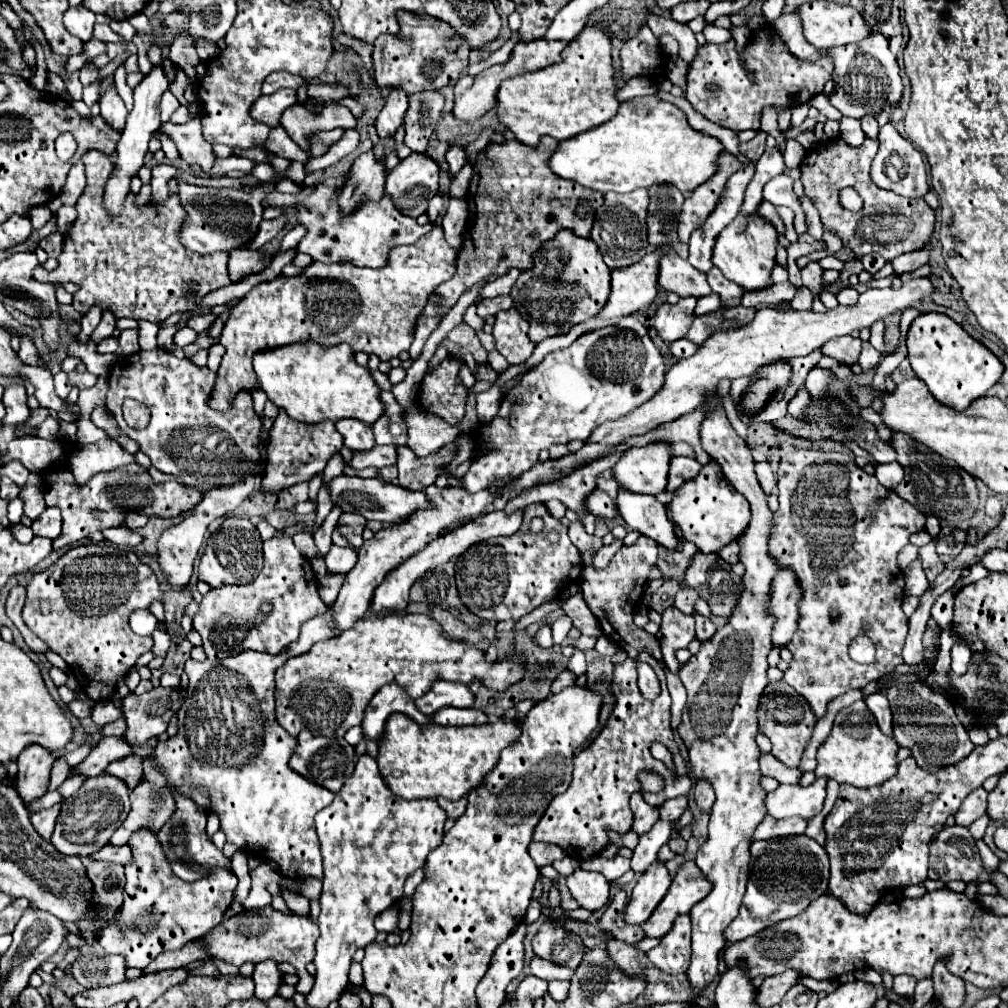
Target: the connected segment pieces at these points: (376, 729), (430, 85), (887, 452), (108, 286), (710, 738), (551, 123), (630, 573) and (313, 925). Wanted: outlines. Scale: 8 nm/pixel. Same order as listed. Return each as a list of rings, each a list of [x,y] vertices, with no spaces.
[[[384,685],[374,695],[370,705],[366,707],[366,721],[362,723],[366,739],[378,741],[382,737],[382,733],[384,733],[386,719],[392,713],[404,713],[404,715],[412,717],[420,725],[430,721],[430,717],[426,717],[424,713],[420,713],[416,709],[414,699],[410,695],[406,695],[406,691],[402,687],[398,687],[398,685]]]
[[[410,11],[396,13],[402,37],[382,35],[374,41],[374,83],[384,87],[400,87],[408,95],[420,91],[440,91],[446,85],[456,85],[468,67],[468,49],[462,45],[458,53],[450,53],[444,49],[446,41],[450,41],[450,25],[444,21],[436,21],[432,17],[420,17]]]
[[[814,367],[808,373],[808,377],[806,377],[806,389],[810,393],[810,403],[806,407],[806,413],[800,419],[794,419],[794,417],[788,415],[788,417],[782,417],[778,421],[772,421],[774,429],[778,429],[778,431],[782,431],[786,435],[794,435],[794,437],[808,439],[812,443],[818,443],[818,441],[836,441],[836,443],[854,441],[862,449],[870,451],[878,463],[892,463],[892,461],[895,461],[897,457],[896,452],[888,443],[884,443],[878,437],[876,427],[872,423],[868,423],[868,421],[864,421],[860,417],[860,407],[854,403],[854,399],[850,397],[848,389],[842,389],[842,393],[832,391],[830,389],[830,383],[832,381],[834,381],[832,371]]]
[[[94,151],[84,153],[82,163],[86,167],[86,187],[76,203],[78,219],[64,237],[64,251],[58,257],[60,265],[58,269],[50,273],[41,273],[39,264],[33,271],[34,279],[42,283],[62,285],[68,282],[78,283],[80,289],[74,293],[74,309],[80,315],[86,315],[90,307],[100,307],[102,311],[112,311],[116,319],[130,317],[136,321],[152,321],[152,323],[162,323],[174,313],[196,311],[204,295],[232,283],[228,277],[228,269],[226,269],[228,253],[198,255],[180,243],[178,233],[186,221],[186,213],[180,205],[178,195],[170,195],[164,203],[148,203],[144,207],[136,207],[134,195],[130,193],[122,215],[110,217],[102,209],[102,193],[104,193],[104,185],[112,173],[114,163],[104,153],[94,153]]]
[[[724,409],[706,411],[700,423],[700,443],[702,449],[722,467],[724,479],[748,499],[752,507],[752,519],[744,537],[738,539],[740,563],[746,567],[746,573],[742,577],[744,593],[740,597],[740,605],[728,623],[716,631],[714,639],[704,641],[698,655],[680,665],[678,673],[688,691],[688,701],[682,709],[682,723],[678,727],[678,733],[690,753],[692,773],[698,775],[698,771],[702,771],[702,775],[712,783],[716,791],[716,803],[712,807],[708,823],[708,839],[702,843],[696,855],[696,865],[710,879],[712,891],[690,911],[692,963],[686,971],[686,977],[690,981],[692,995],[686,1003],[692,1007],[718,971],[718,959],[726,943],[724,929],[738,915],[742,897],[746,893],[750,865],[748,847],[752,843],[754,829],[766,817],[766,791],[760,787],[760,751],[754,737],[758,733],[758,701],[764,687],[768,685],[766,657],[772,649],[770,633],[774,617],[768,615],[766,603],[770,601],[770,581],[774,579],[774,573],[778,573],[778,565],[774,565],[774,559],[768,553],[772,511],[768,509],[766,495],[762,493],[758,479],[754,477],[754,459],[750,455],[750,449],[746,447],[744,439],[738,437],[738,433],[732,429]]]
[[[592,25],[578,35],[578,45],[562,53],[560,63],[506,79],[498,91],[498,119],[530,147],[536,147],[544,135],[566,141],[610,121],[620,107],[616,91],[610,33],[602,25]]]
[[[640,535],[634,545],[630,545],[630,547],[624,545],[612,557],[612,561],[606,569],[596,569],[596,567],[584,569],[582,591],[584,591],[584,601],[586,601],[588,609],[598,619],[600,629],[604,631],[604,635],[610,637],[620,649],[624,649],[630,659],[636,657],[640,651],[650,651],[658,661],[664,661],[658,639],[654,635],[650,635],[648,631],[636,627],[634,621],[632,621],[634,609],[642,603],[648,573],[656,565],[656,555],[658,555],[658,543],[650,537]]]
[[[272,907],[256,909],[256,911],[244,911],[240,915],[230,917],[228,921],[220,923],[218,929],[214,929],[210,935],[204,937],[204,947],[210,957],[224,959],[232,965],[242,965],[246,961],[262,963],[266,959],[272,959],[276,963],[288,961],[296,967],[296,973],[300,977],[300,985],[296,985],[296,993],[308,995],[314,987],[314,977],[306,971],[306,965],[314,959],[314,943],[318,939],[318,923],[310,917],[300,917],[296,913],[282,913]]]

